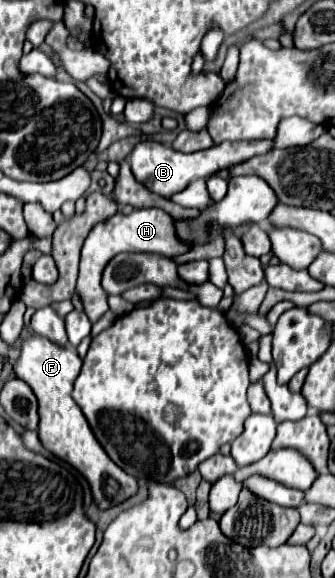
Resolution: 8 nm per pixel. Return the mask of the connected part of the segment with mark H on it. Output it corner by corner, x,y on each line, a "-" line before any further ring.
140,209
140,211
132,211
130,215
116,213
108,221
94,225
82,245
80,275
78,275
78,285
76,285
76,293
84,305
84,313
88,315
88,319
92,323
96,323
108,311
108,293
102,289
100,277
102,277
104,267
108,265
108,261
114,255
118,255
118,253
154,253
154,255
164,255
164,257
176,257
176,255
186,253
188,249
190,249
190,245
176,237
174,219
162,209

